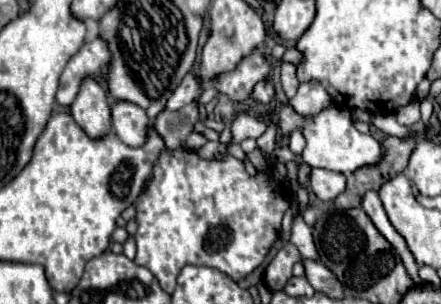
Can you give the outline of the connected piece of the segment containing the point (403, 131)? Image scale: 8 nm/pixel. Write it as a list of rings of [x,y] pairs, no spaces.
[[[374,114],[374,116],[372,116],[372,124],[374,124],[378,130],[382,130],[382,132],[386,132],[386,134],[390,134],[390,136],[398,136],[398,138],[406,138],[408,134],[414,134],[410,128],[400,126],[400,124],[394,120],[392,114]]]

